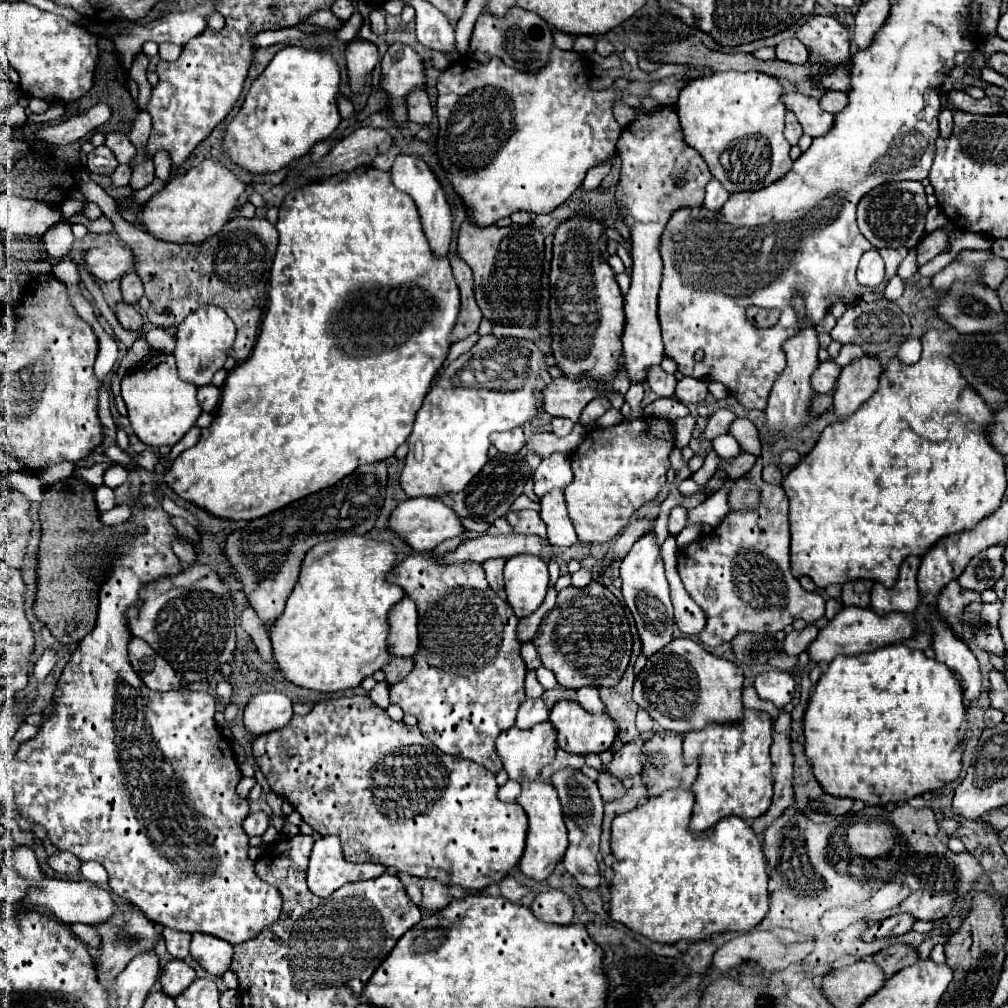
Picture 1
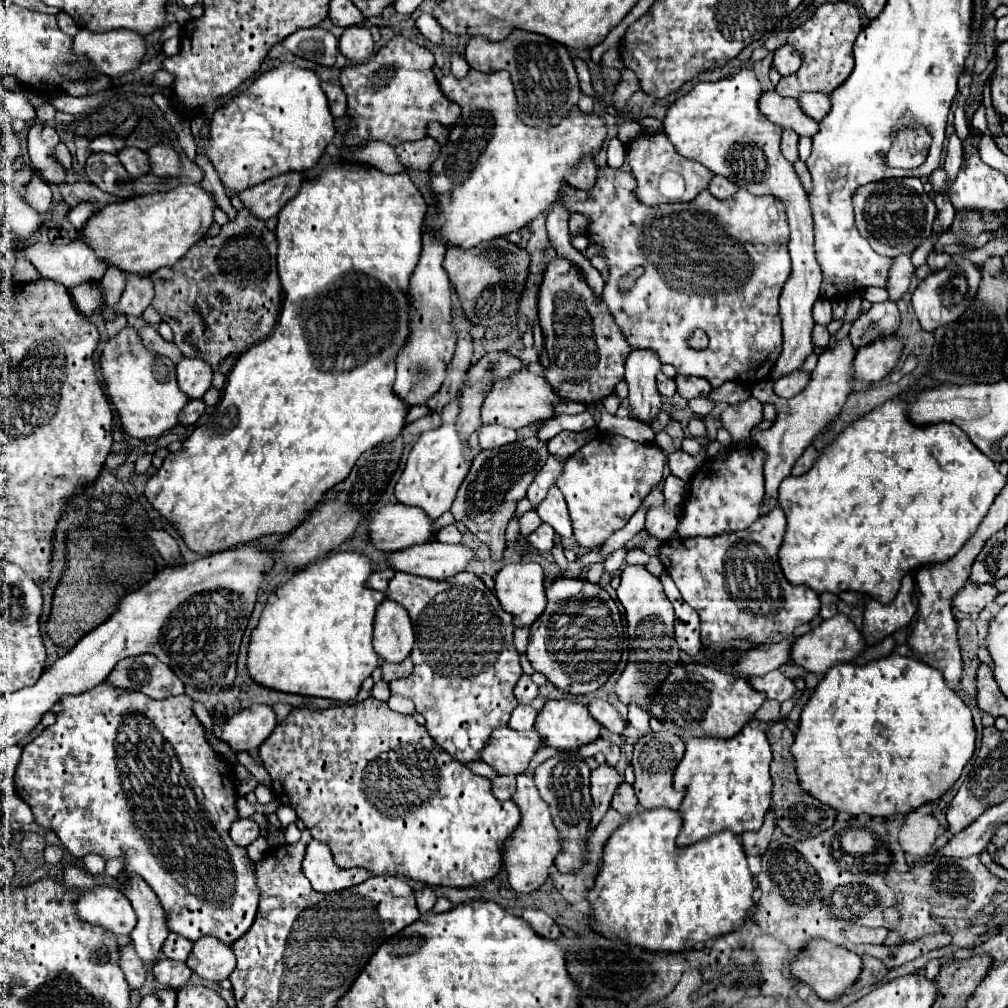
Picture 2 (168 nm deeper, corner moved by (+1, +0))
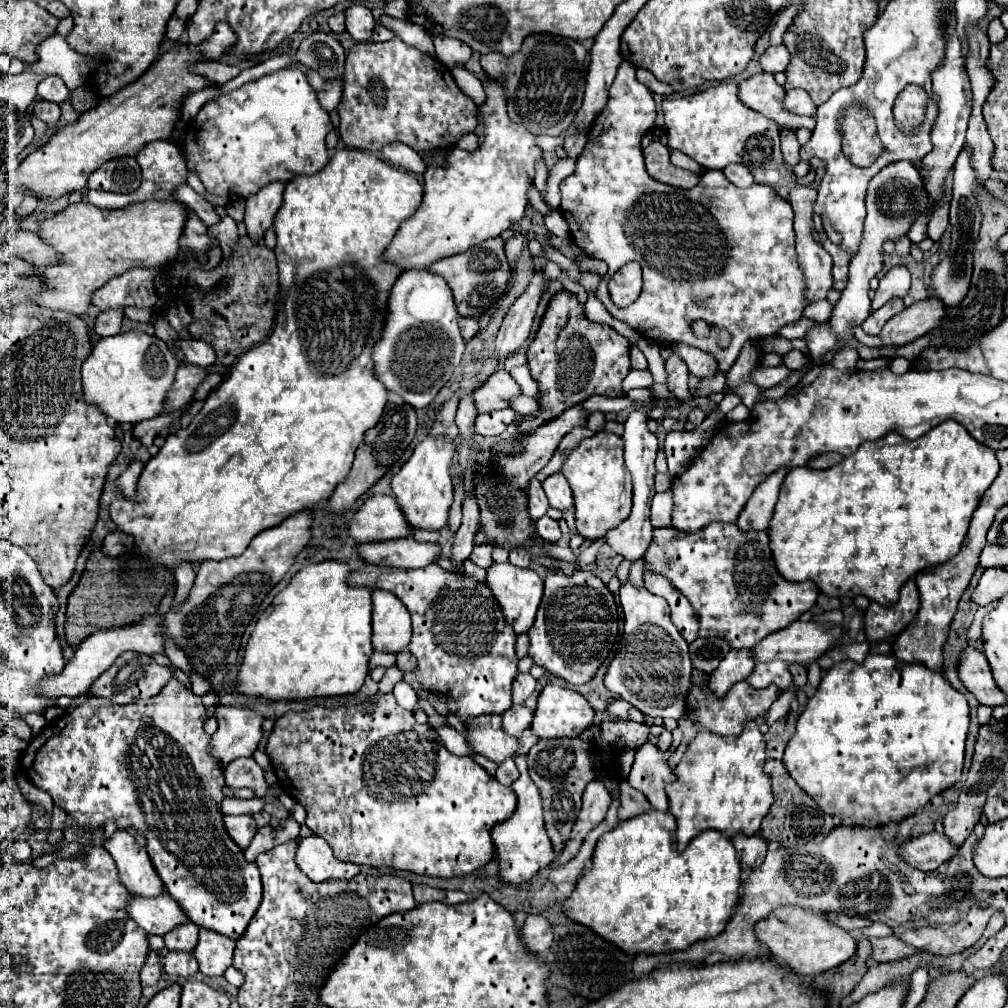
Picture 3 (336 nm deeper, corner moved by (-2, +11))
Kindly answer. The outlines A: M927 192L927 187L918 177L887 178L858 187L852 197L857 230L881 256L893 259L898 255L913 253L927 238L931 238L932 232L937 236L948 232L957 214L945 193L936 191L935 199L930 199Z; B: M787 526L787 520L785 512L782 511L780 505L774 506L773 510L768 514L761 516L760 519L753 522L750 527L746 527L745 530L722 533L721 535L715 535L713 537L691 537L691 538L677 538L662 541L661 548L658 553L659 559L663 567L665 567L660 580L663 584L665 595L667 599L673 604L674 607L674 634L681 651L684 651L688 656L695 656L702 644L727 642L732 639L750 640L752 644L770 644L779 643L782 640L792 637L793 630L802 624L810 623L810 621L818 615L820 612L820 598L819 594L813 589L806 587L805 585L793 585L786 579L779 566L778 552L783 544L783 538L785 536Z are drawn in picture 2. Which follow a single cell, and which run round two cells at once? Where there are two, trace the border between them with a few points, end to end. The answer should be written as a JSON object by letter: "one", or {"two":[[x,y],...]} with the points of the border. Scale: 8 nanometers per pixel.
{"A":{"two":[[934,199],[936,215],[931,226],[932,231]]},"B":{"two":[[664,572],[670,576],[680,592],[680,596],[697,613],[699,638],[702,643]]}}

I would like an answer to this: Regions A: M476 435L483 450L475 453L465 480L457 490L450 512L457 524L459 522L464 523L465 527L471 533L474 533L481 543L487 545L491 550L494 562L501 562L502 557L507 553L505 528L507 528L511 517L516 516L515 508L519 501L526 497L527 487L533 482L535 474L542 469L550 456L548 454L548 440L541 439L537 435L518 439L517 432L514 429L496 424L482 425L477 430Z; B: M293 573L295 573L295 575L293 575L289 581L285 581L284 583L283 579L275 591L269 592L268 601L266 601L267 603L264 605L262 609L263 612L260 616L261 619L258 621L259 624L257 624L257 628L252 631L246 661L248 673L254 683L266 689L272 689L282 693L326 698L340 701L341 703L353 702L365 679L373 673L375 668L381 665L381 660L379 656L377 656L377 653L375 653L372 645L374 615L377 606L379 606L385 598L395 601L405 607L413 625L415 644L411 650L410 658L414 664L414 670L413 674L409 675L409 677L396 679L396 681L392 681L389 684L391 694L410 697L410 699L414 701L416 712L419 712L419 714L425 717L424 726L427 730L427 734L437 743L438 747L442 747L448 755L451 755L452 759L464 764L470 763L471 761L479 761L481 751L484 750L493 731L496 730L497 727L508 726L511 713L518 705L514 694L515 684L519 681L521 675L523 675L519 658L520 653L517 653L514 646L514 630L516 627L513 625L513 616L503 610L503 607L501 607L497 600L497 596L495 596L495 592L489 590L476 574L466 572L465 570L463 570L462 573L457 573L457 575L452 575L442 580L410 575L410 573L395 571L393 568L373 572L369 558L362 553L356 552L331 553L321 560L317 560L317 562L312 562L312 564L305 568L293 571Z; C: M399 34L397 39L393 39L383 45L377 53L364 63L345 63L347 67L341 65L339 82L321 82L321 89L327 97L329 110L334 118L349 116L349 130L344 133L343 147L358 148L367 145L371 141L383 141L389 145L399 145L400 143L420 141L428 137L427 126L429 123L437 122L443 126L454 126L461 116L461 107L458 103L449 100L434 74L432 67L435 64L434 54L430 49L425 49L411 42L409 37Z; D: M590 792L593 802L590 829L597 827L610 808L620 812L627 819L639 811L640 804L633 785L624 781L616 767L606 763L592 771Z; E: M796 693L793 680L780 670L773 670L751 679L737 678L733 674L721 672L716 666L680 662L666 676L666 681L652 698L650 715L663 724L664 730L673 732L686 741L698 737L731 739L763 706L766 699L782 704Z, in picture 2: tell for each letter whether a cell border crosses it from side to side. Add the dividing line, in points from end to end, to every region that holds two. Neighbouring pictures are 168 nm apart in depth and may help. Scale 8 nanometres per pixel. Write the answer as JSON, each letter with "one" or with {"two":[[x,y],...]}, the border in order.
{"A":{"two":[[517,437],[511,443],[483,450]]},"B":{"two":[[374,572],[364,583],[369,588],[378,590],[386,597]]},"C":{"two":[[339,81],[346,98],[346,113]]},"D":{"two":[[623,779],[612,794],[610,807]]},"E":{"two":[[748,679],[747,681],[766,698]]}}

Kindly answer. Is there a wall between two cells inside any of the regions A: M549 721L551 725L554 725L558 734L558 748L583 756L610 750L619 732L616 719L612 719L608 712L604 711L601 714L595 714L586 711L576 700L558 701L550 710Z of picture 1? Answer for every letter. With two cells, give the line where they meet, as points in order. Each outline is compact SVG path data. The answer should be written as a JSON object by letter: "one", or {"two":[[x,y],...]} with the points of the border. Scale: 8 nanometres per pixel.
{"A":"one"}

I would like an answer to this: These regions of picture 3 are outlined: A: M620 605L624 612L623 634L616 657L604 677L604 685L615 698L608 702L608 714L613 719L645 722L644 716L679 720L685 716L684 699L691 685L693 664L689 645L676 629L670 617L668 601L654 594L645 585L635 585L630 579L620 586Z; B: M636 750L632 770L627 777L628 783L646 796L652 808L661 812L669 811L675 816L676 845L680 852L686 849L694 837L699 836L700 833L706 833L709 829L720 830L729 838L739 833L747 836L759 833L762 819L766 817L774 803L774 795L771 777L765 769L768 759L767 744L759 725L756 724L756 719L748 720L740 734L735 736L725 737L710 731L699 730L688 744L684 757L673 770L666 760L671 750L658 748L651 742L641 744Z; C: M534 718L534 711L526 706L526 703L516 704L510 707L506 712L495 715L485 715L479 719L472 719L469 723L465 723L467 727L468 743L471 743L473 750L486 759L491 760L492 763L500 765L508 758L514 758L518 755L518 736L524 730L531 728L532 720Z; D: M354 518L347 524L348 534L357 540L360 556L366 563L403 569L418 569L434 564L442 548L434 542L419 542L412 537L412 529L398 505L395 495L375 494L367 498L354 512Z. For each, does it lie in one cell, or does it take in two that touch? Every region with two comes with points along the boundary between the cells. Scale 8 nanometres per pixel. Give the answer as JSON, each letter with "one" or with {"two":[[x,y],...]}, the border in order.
{"A":{"two":[[615,697],[622,697],[645,714]]},"B":{"two":[[673,769],[674,778],[664,789],[668,798],[669,810]]},"C":{"two":[[502,715],[500,722],[503,728],[516,737]]},"D":{"two":[[411,535],[385,539],[359,543]]}}

